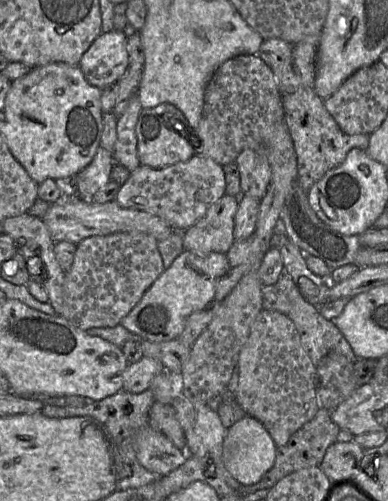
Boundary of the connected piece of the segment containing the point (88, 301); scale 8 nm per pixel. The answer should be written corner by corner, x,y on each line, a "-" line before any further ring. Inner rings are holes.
120,232
88,237
78,243
72,266
65,272
63,317
84,331
93,327
117,326
165,271
158,242
143,232

